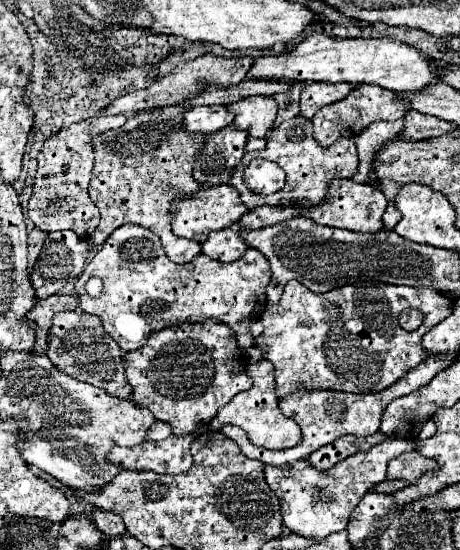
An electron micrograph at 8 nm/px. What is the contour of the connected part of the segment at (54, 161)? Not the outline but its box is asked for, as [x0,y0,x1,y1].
[29,115,125,239]

